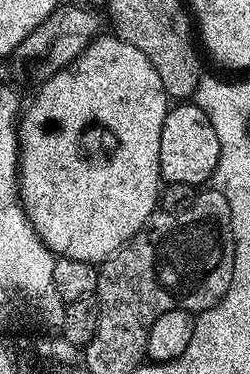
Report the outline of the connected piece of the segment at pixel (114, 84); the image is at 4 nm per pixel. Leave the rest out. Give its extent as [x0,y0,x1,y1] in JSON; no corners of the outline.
[17,35,168,263]

